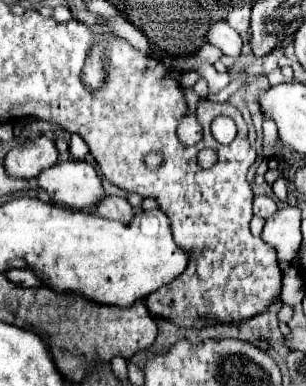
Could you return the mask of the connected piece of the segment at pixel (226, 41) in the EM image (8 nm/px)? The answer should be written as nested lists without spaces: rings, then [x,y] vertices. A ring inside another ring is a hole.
[[[212,21],[206,39],[208,39],[208,43],[212,43],[214,47],[218,47],[224,55],[238,57],[240,51],[242,51],[242,39],[240,39],[240,35],[228,25],[228,21]]]

